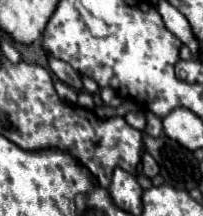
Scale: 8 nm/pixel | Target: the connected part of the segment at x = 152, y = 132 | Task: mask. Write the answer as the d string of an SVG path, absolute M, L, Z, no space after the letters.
M147 112L147 128L145 128L145 134L149 134L149 136L159 136L161 132L163 132L161 118L157 118L155 114Z

